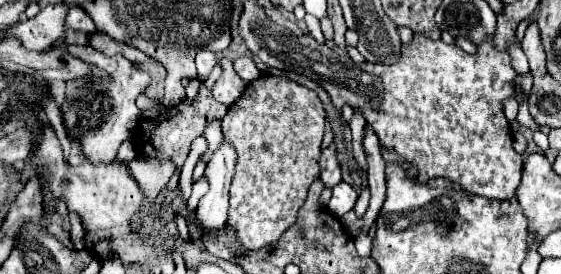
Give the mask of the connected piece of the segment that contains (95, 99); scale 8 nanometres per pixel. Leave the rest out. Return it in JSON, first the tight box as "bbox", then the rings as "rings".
{"bbox":[60,45,150,165],"rings":[[[70,45],[68,53],[76,59],[82,59],[84,63],[104,71],[108,75],[106,79],[86,75],[72,81],[66,81],[66,97],[60,105],[64,127],[68,137],[76,137],[82,143],[82,155],[88,163],[100,165],[100,163],[112,163],[118,147],[134,135],[134,129],[140,121],[140,109],[136,107],[136,97],[140,93],[146,93],[150,87],[150,75],[142,69],[138,69],[136,63],[128,61],[122,55],[106,57],[104,53],[92,49],[90,45]]]}

